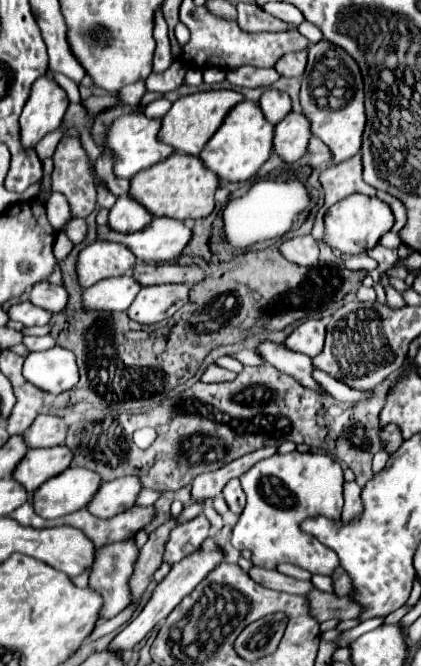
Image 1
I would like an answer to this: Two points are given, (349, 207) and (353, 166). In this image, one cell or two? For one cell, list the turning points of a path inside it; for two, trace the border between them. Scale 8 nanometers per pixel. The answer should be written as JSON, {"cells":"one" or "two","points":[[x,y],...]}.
{"cells":"two","points":[[322,242],[325,233],[323,217],[330,206],[352,194],[360,193],[371,197],[377,196]]}

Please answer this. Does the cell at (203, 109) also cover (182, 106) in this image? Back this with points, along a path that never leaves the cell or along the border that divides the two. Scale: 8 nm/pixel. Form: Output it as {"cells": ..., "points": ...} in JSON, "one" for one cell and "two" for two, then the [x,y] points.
{"cells":"one","points":[[193,105]]}

